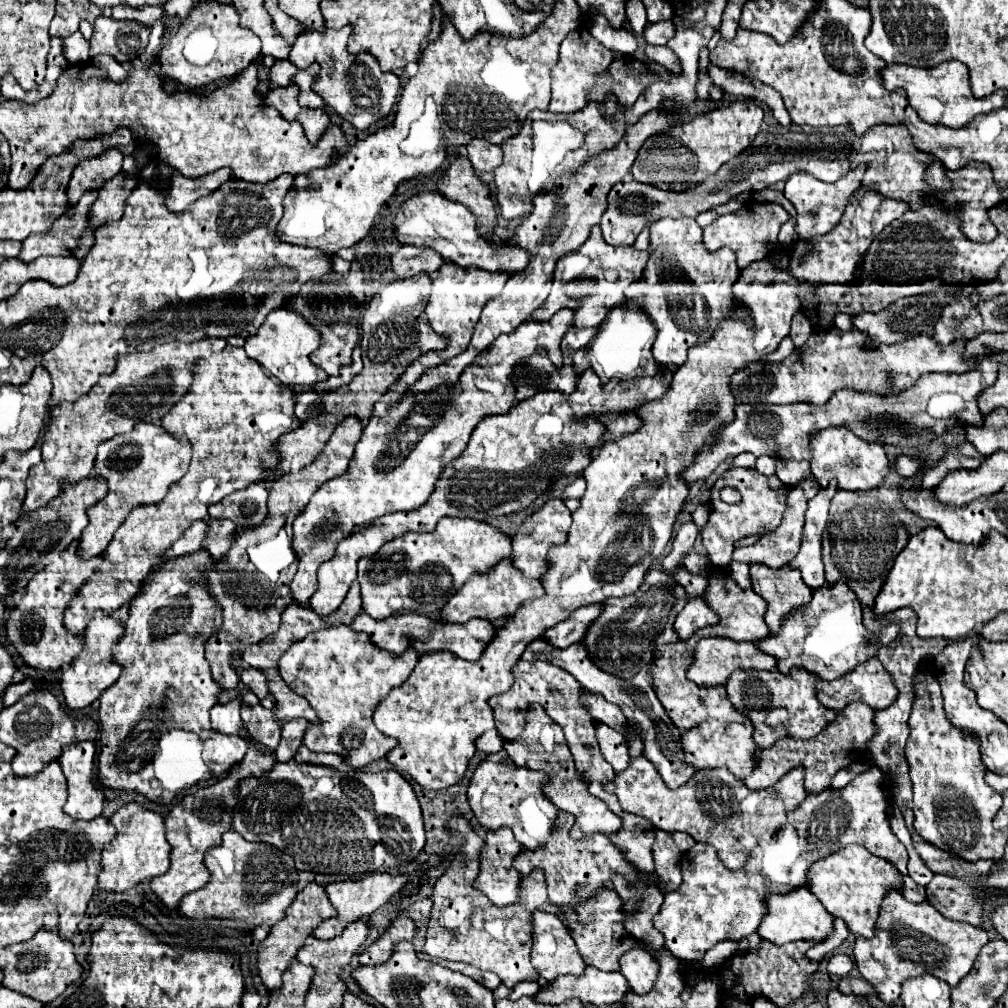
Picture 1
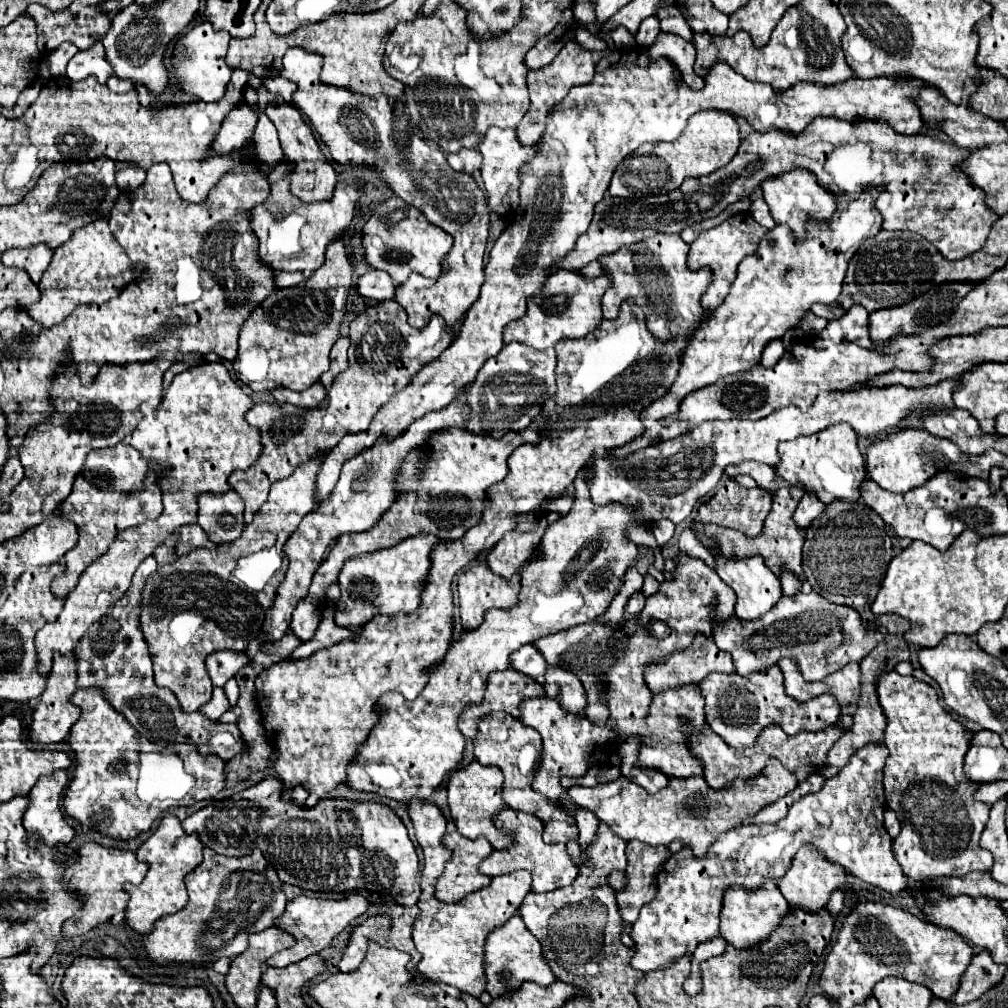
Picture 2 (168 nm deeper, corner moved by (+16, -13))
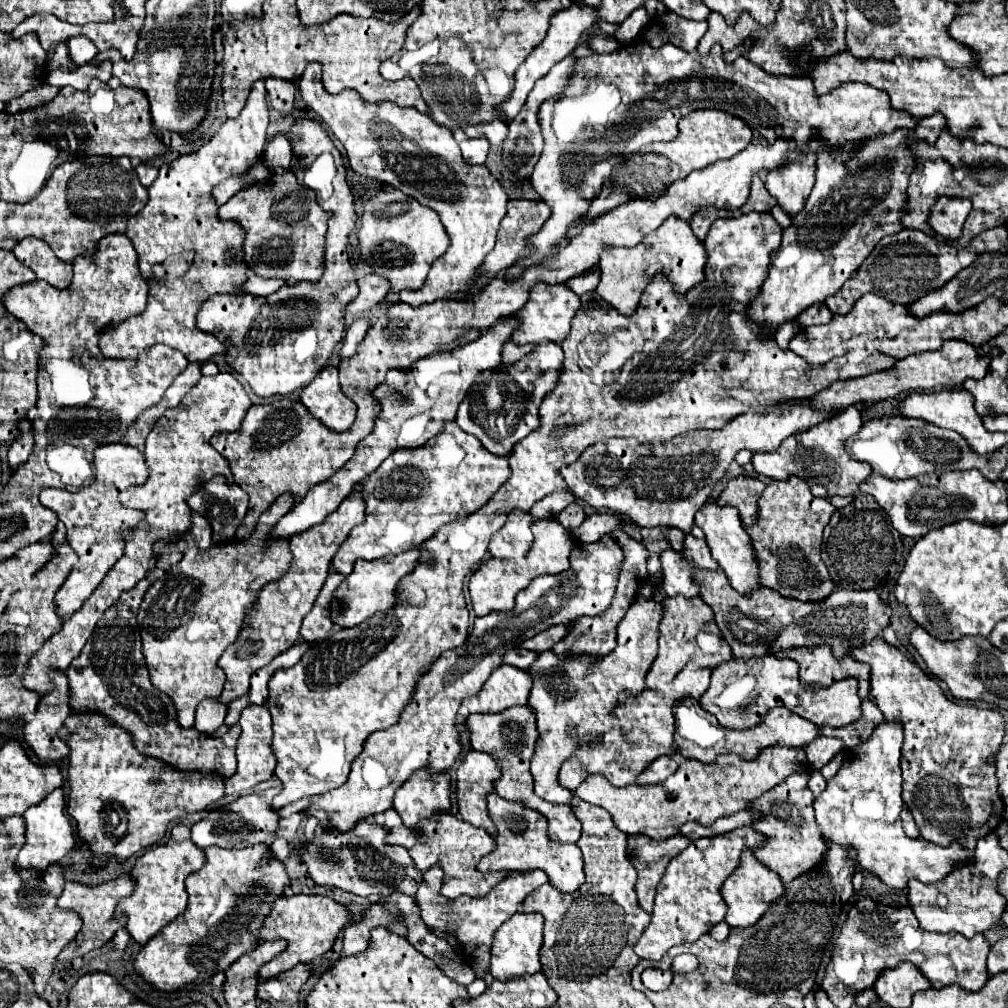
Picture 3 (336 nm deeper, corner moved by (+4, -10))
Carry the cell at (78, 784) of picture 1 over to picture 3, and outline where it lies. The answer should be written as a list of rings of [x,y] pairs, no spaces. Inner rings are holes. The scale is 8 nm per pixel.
[[[62,788],[54,790],[44,798],[44,802],[30,806],[24,812],[24,824],[26,824],[26,844],[22,846],[18,858],[16,858],[16,868],[18,870],[46,870],[60,858],[64,858],[72,848],[74,848],[74,834],[72,826],[66,816],[66,802],[64,802],[64,792]]]

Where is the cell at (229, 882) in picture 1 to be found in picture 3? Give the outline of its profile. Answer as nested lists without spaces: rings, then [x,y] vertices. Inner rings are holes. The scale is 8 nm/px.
[[[266,844],[242,850],[210,846],[204,850],[204,866],[186,878],[188,910],[170,922],[158,936],[142,946],[134,958],[134,970],[160,992],[176,992],[198,978],[226,970],[242,954],[252,950],[252,934],[264,922],[272,902],[290,882],[284,864],[276,858],[256,870],[260,858],[270,852]]]

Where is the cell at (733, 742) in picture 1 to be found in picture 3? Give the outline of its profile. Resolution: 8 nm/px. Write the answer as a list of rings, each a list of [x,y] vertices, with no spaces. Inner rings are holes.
[[[690,660],[690,662],[684,666],[684,670],[682,670],[672,682],[668,682],[668,684],[660,684],[660,686],[656,686],[654,690],[646,688],[644,692],[640,692],[640,694],[636,694],[636,696],[632,696],[632,694],[628,694],[628,692],[620,694],[616,708],[614,708],[614,712],[612,712],[611,723],[618,724],[618,730],[614,730],[614,732],[606,730],[606,736],[596,736],[601,737],[603,742],[588,742],[588,748],[586,748],[586,750],[578,748],[578,752],[572,754],[572,756],[564,762],[564,766],[560,768],[560,778],[558,778],[560,784],[562,784],[564,788],[568,788],[568,790],[574,792],[590,774],[602,774],[602,776],[610,778],[610,782],[616,784],[616,786],[628,786],[628,784],[634,784],[634,780],[636,780],[636,776],[640,774],[640,770],[644,770],[644,766],[648,766],[648,762],[654,762],[660,754],[676,756],[676,750],[672,748],[672,734],[674,734],[674,714],[672,714],[672,706],[674,706],[674,702],[678,702],[682,696],[700,698],[700,696],[708,690],[708,686],[710,686],[710,674],[712,674],[712,668],[708,668],[708,666],[704,666],[704,664],[696,662],[696,660]]]

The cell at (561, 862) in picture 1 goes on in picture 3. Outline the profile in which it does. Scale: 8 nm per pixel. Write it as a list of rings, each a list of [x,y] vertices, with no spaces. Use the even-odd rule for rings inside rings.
[[[488,794],[488,814],[496,826],[496,846],[490,854],[486,854],[478,862],[480,872],[494,872],[494,870],[544,870],[550,876],[550,884],[564,892],[574,892],[584,884],[584,866],[582,866],[582,854],[576,844],[562,844],[552,842],[546,834],[546,818],[526,808],[514,800],[504,800],[498,794]]]

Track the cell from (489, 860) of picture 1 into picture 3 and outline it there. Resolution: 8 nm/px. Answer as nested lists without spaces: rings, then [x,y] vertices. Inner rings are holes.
[[[438,812],[432,814],[430,818],[422,820],[418,828],[408,828],[408,826],[398,826],[398,828],[390,828],[388,836],[386,836],[388,844],[402,844],[402,846],[412,846],[420,848],[420,858],[416,860],[416,866],[420,872],[426,872],[428,868],[432,868],[434,864],[442,864],[444,870],[444,878],[442,878],[442,896],[454,900],[462,894],[468,894],[472,898],[480,898],[486,896],[500,880],[504,880],[508,874],[506,872],[490,872],[490,874],[480,874],[476,870],[476,864],[480,862],[480,858],[488,852],[492,852],[492,836],[488,836],[484,830],[456,818],[450,812]],[[408,834],[420,836],[418,842],[408,842]],[[428,838],[430,844],[422,844],[422,840]],[[434,840],[434,844],[432,844]],[[418,844],[418,846],[416,846]]]

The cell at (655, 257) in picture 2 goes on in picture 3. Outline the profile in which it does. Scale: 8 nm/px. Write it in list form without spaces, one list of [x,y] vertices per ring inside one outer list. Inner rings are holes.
[[[670,216],[658,230],[648,234],[634,248],[606,248],[600,254],[600,284],[596,292],[622,314],[632,314],[638,306],[642,290],[650,284],[652,276],[664,272],[682,294],[684,290],[700,284],[704,280],[706,250],[704,244],[694,236],[690,224],[678,216]]]

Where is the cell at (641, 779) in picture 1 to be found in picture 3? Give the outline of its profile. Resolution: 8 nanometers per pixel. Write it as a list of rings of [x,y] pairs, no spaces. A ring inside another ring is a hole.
[[[776,742],[764,748],[754,760],[744,760],[734,754],[720,756],[712,764],[684,760],[672,776],[660,784],[650,786],[630,784],[618,788],[604,776],[588,776],[574,794],[588,804],[596,804],[608,810],[614,826],[624,834],[646,834],[652,840],[660,840],[678,834],[680,826],[686,822],[700,822],[704,826],[710,826],[720,816],[746,810],[752,798],[758,798],[758,794],[772,790],[776,782],[782,782],[794,770],[806,770],[804,750]]]

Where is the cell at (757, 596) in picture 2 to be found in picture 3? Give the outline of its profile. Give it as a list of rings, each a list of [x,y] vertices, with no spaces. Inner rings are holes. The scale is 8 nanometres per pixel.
[[[706,502],[696,512],[696,526],[700,526],[706,534],[706,542],[710,546],[710,552],[718,566],[726,572],[732,588],[740,592],[748,592],[754,588],[760,588],[758,582],[758,562],[756,554],[752,550],[752,544],[748,542],[748,534],[744,532],[744,526],[740,522],[740,516],[736,514],[736,508],[732,506],[718,506],[716,502]]]

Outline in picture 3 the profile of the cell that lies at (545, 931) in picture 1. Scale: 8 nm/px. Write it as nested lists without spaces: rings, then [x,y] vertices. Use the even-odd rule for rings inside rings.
[[[514,914],[508,922],[504,922],[504,926],[500,926],[500,930],[494,934],[490,948],[490,974],[504,980],[540,972],[538,952],[542,946],[542,926],[544,918],[540,914]]]

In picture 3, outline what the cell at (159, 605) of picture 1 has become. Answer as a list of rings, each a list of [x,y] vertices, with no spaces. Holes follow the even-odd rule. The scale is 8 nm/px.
[[[70,714],[62,726],[60,738],[70,748],[68,814],[76,820],[78,836],[82,838],[84,844],[88,844],[88,850],[98,858],[100,868],[106,866],[108,858],[116,858],[118,862],[124,862],[132,854],[158,844],[164,838],[166,826],[172,820],[178,820],[190,812],[200,812],[218,798],[222,798],[224,794],[224,782],[218,776],[180,774],[160,760],[144,758],[136,754],[136,748],[132,746],[132,738],[128,738],[128,734],[124,734],[122,730],[116,730],[112,722],[104,722],[104,718],[96,718],[96,714],[84,714],[84,718],[76,718],[76,714]]]

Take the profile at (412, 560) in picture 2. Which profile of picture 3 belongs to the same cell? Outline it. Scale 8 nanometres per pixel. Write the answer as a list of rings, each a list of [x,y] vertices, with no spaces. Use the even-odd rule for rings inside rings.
[[[412,548],[408,552],[402,552],[396,556],[384,556],[378,560],[362,560],[362,558],[356,560],[352,574],[340,582],[340,586],[332,596],[332,602],[330,602],[332,622],[338,624],[340,628],[354,628],[366,618],[374,616],[376,612],[388,610],[396,602],[394,598],[396,584],[414,570],[418,558],[420,558],[420,548]]]

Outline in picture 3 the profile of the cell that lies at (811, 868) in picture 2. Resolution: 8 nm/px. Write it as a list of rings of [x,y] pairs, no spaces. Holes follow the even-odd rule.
[[[808,770],[794,772],[772,790],[752,800],[748,806],[748,810],[752,812],[754,830],[766,838],[764,844],[756,846],[754,858],[772,872],[776,872],[784,884],[812,870],[826,854],[826,842],[814,820],[814,794],[808,790],[808,778]]]

